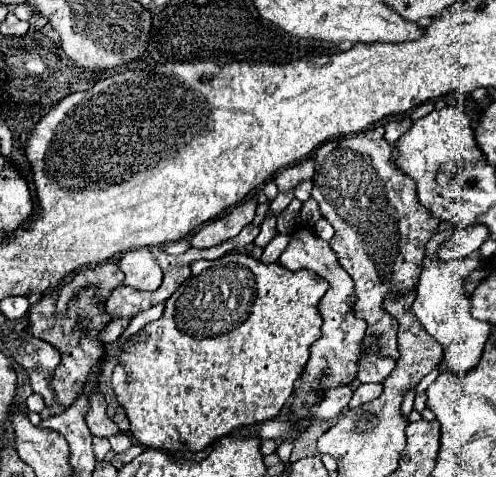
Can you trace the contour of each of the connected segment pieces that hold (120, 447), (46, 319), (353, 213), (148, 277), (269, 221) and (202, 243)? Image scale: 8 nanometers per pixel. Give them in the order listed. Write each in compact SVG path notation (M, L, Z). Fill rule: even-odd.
M115 435L115 437L109 439L109 443L111 443L111 449L113 449L117 455L127 453L127 449L131 447L131 439L129 439L127 435Z
M55 287L41 301L33 303L29 319L31 319L31 333L35 337L45 339L47 343L51 343L55 349L61 351L61 363L57 365L57 371L55 371L55 393L57 393L57 399L61 403L65 403L65 407L69 407L75 401L75 397L79 395L79 391L83 389L83 383L87 381L87 375L91 373L93 365L99 361L99 357L103 357L103 347L97 343L97 335L107 325L107 317L103 315L105 305L97 303L95 289L87 289L87 291L79 293L69 303L69 311L65 317L55 315L57 291L59 291L59 287Z
M373 125L355 137L327 141L315 155L311 197L333 225L335 235L329 245L355 281L355 315L367 321L367 335L379 337L377 353L397 359L397 321L383 309L383 299L391 293L401 295L415 289L425 245L441 219L435 219L419 203L415 181L389 165L391 145L383 139L383 133L383 125Z
M149 249L127 251L119 261L119 269L125 273L125 285L139 291L155 291L161 285L161 267Z
M267 215L267 217L265 217L265 221L261 223L261 233L259 233L259 235L255 237L255 241L253 241L257 247L265 247L265 245L273 239L273 235L277 233L277 231L275 231L275 223L277 223L277 217L275 217L275 215Z
M245 199L243 203L233 207L223 219L217 217L203 223L197 229L197 233L193 233L191 245L197 249L205 249L205 247L219 245L221 241L239 235L239 231L253 221L255 207L257 207L257 199Z

